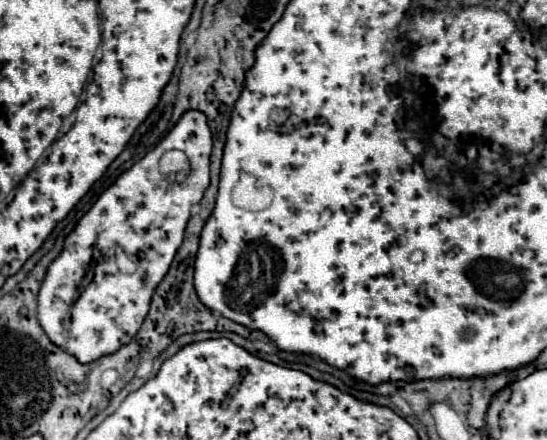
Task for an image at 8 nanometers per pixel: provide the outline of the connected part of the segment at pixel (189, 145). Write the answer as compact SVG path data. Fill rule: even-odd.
M188 110L182 114L178 124L168 132L168 136L150 150L142 160L138 160L130 170L122 172L110 188L102 192L102 196L96 200L96 204L78 220L74 230L66 236L62 252L56 256L56 260L48 266L46 276L40 284L38 292L38 322L50 342L54 342L58 348L74 356L80 364L90 364L102 356L110 356L118 352L124 344L130 344L132 338L138 334L140 326L144 324L150 302L154 296L156 286L166 276L176 250L182 246L184 230L190 220L190 208L198 204L210 184L210 152L212 152L212 132L206 120L206 114L200 110ZM168 150L182 150L186 152L190 160L190 174L184 182L168 182L160 170L158 162ZM116 246L122 246L124 250L132 252L144 252L144 260L140 260L138 270L134 274L122 274L114 262L114 250Z

